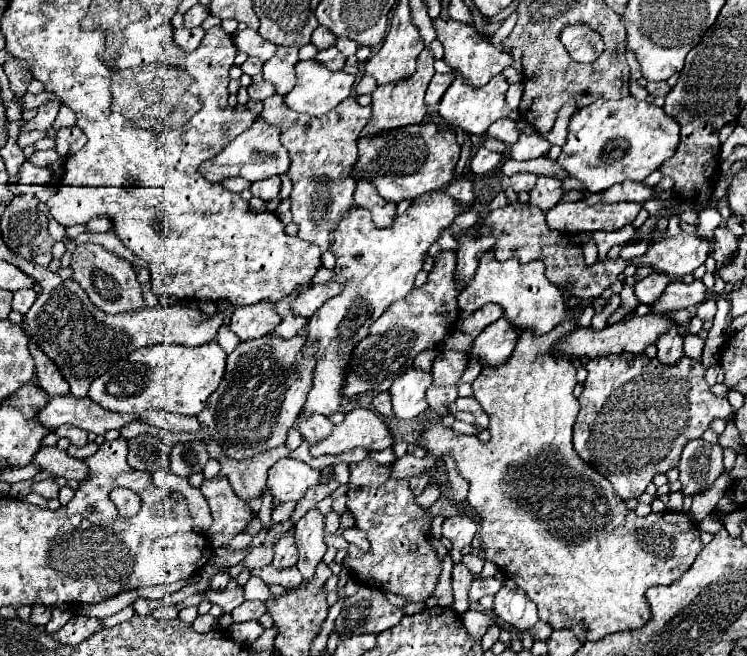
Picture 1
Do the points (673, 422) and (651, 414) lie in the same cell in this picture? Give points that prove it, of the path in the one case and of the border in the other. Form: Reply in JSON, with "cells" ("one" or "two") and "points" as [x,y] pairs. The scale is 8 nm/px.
{"cells":"one","points":[[662,425]]}

